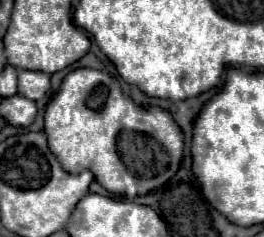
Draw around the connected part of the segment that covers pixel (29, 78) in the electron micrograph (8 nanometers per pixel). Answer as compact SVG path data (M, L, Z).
M21 69L19 71L19 93L25 95L27 99L41 99L45 97L45 93L51 87L51 75L43 73L43 71L27 71Z

